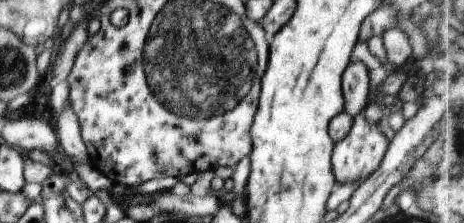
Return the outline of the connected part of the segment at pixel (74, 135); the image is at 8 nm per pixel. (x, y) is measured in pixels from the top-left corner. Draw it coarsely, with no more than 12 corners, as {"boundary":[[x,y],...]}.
{"boundary":[[69,101],[57,117],[57,136],[73,165],[89,155]]}

